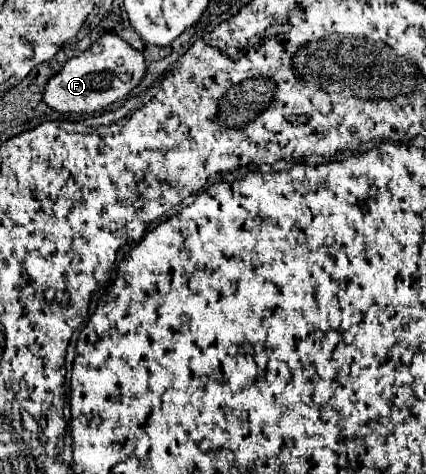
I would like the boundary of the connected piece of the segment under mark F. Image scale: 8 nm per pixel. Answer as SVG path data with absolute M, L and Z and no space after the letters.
M104 34L96 46L100 52L88 48L80 56L74 56L64 62L58 74L54 74L42 94L42 102L60 114L90 114L102 110L118 100L122 100L144 76L146 62L144 56L134 50L116 34Z

